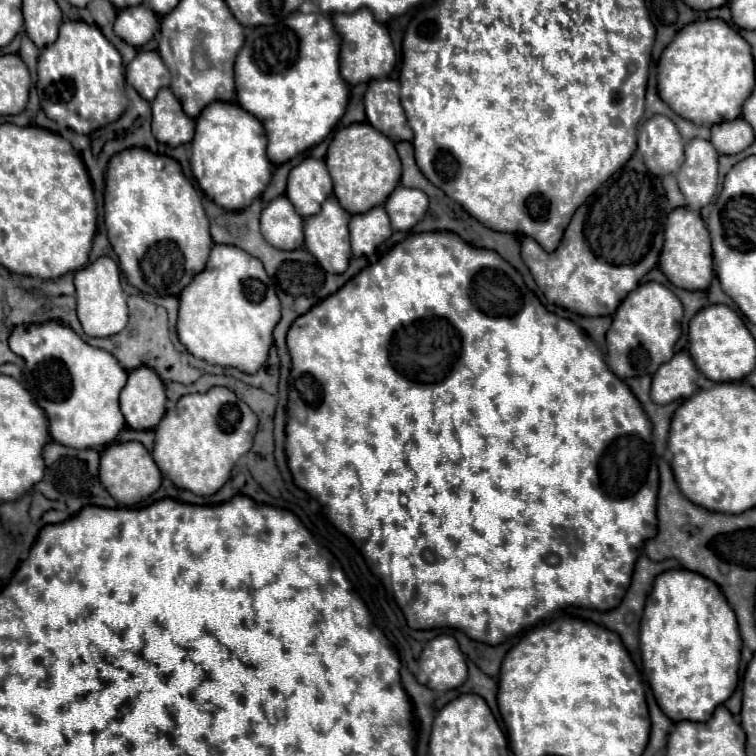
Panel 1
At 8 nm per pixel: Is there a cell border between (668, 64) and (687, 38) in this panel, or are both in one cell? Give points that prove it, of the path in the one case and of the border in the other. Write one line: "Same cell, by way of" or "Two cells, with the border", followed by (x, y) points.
Same cell, by way of (667, 63), (672, 50)

